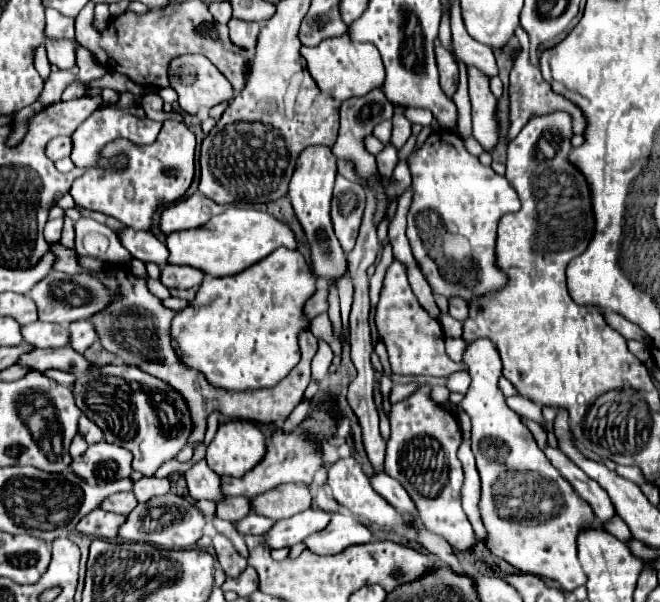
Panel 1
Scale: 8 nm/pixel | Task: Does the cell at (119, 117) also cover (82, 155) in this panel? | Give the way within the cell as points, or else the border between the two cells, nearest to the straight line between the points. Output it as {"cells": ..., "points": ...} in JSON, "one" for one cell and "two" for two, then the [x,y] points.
{"cells":"one","points":[[103,138]]}

